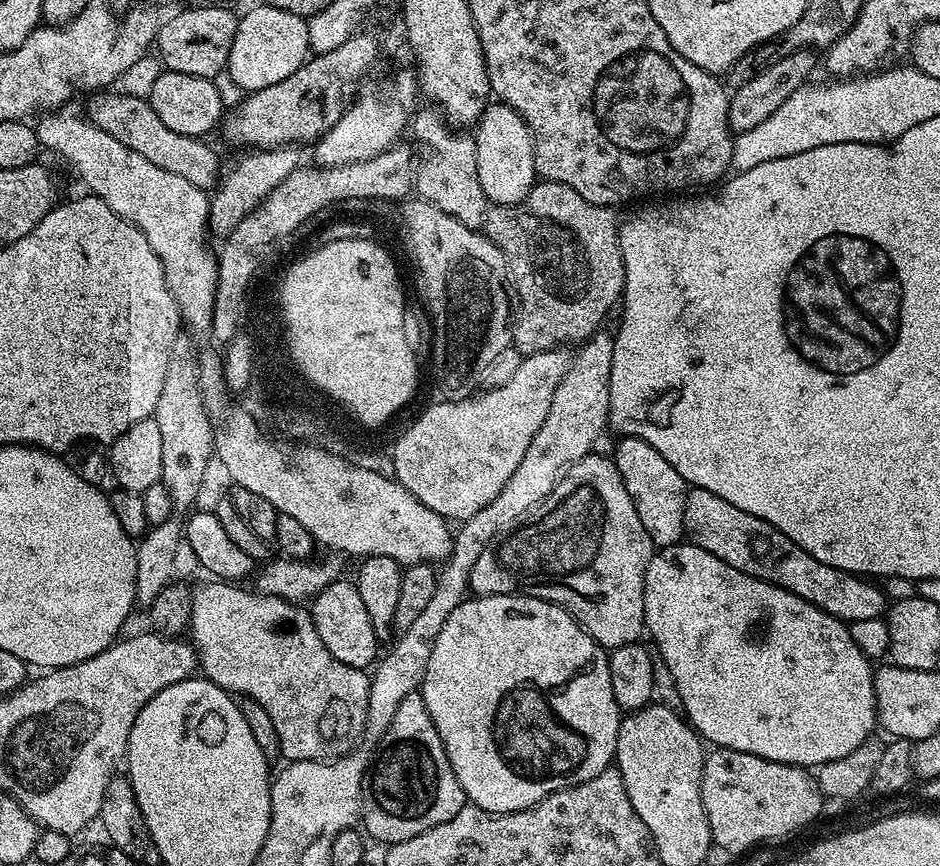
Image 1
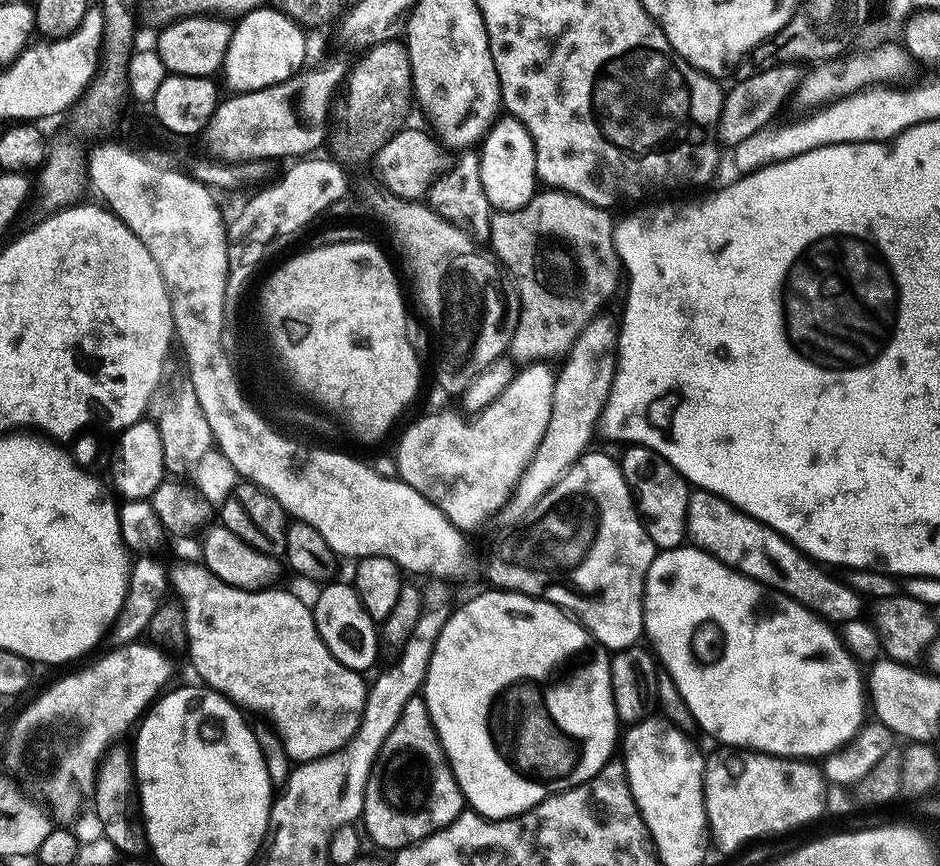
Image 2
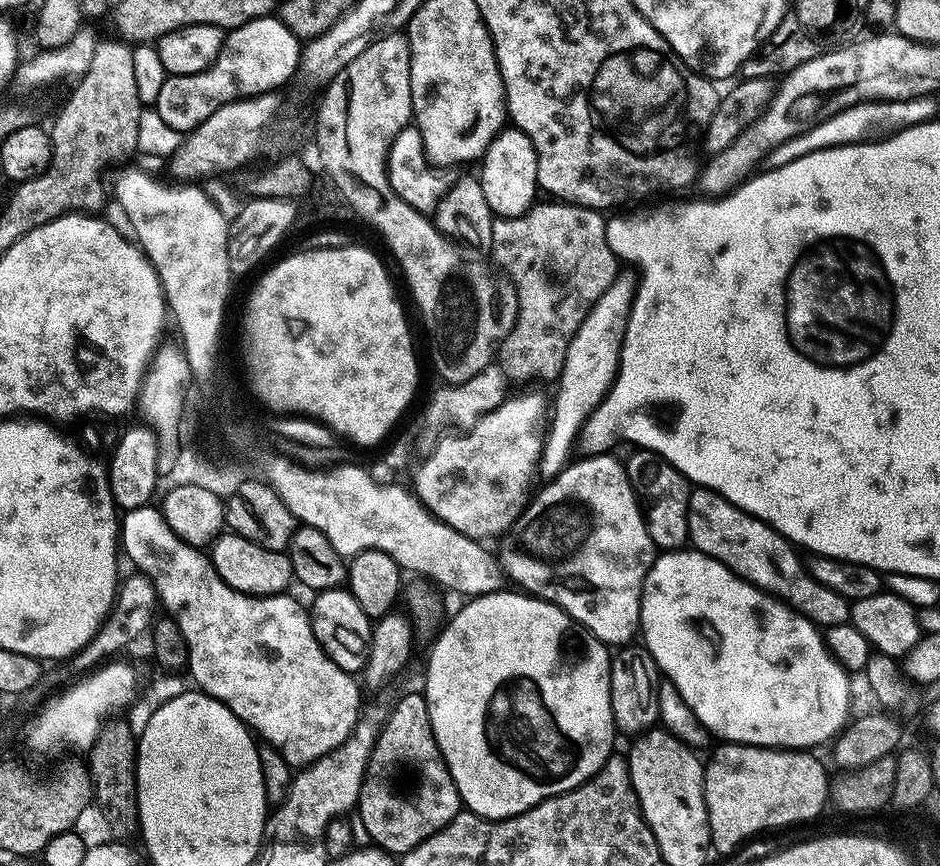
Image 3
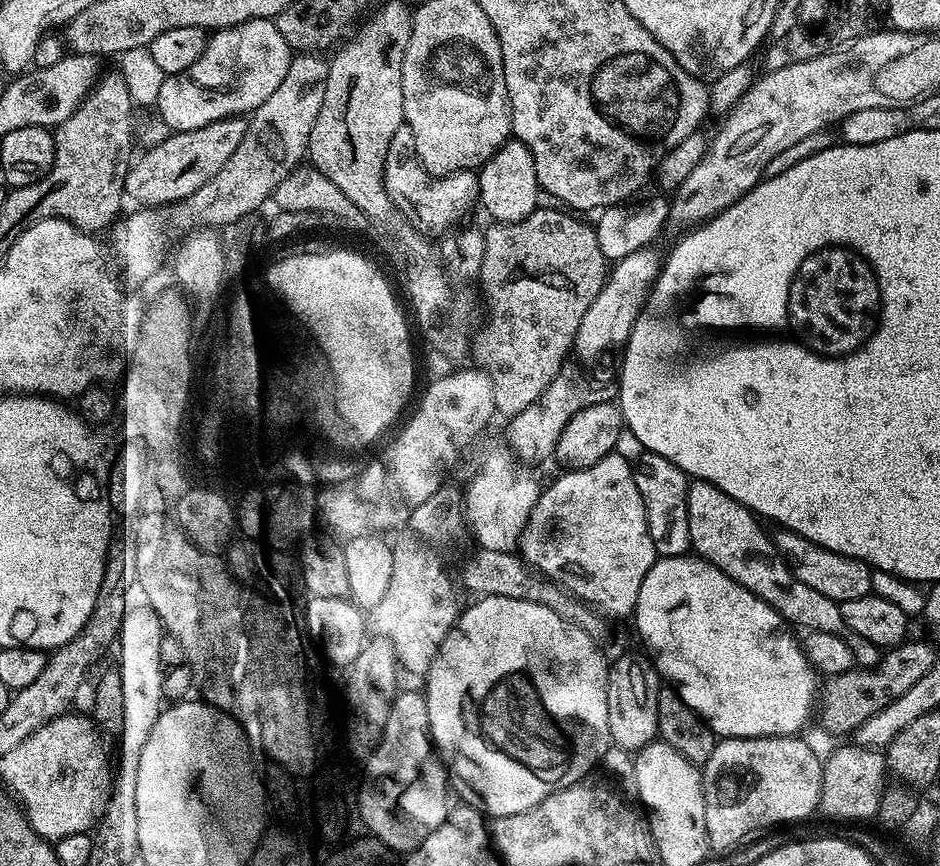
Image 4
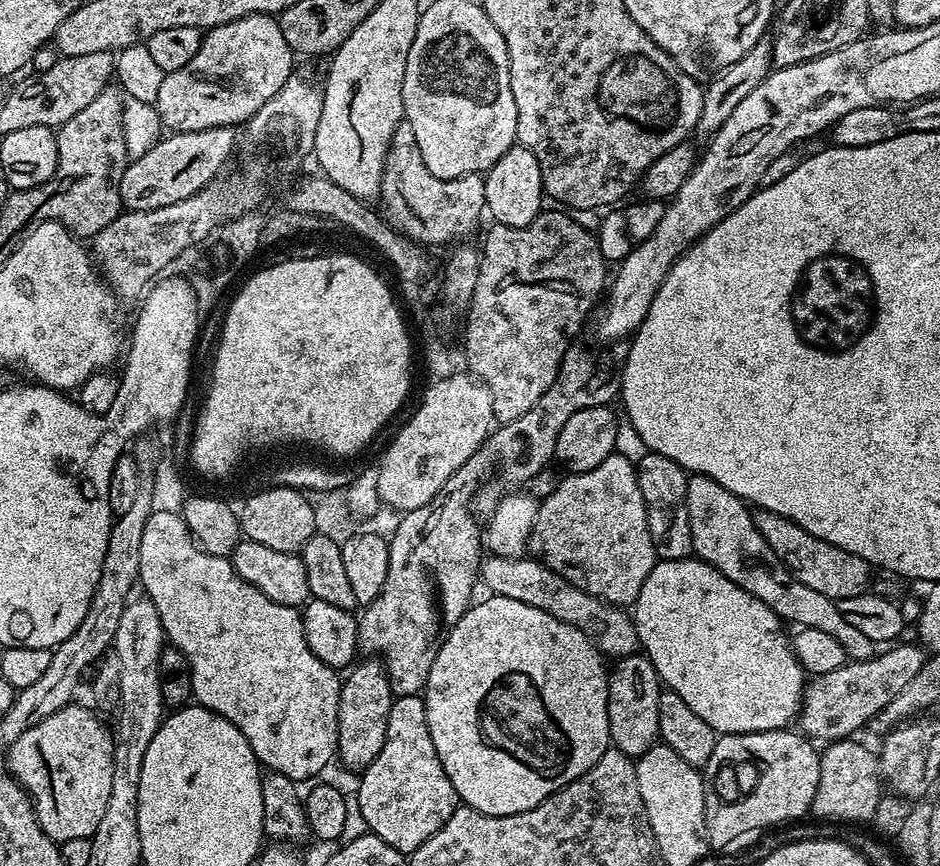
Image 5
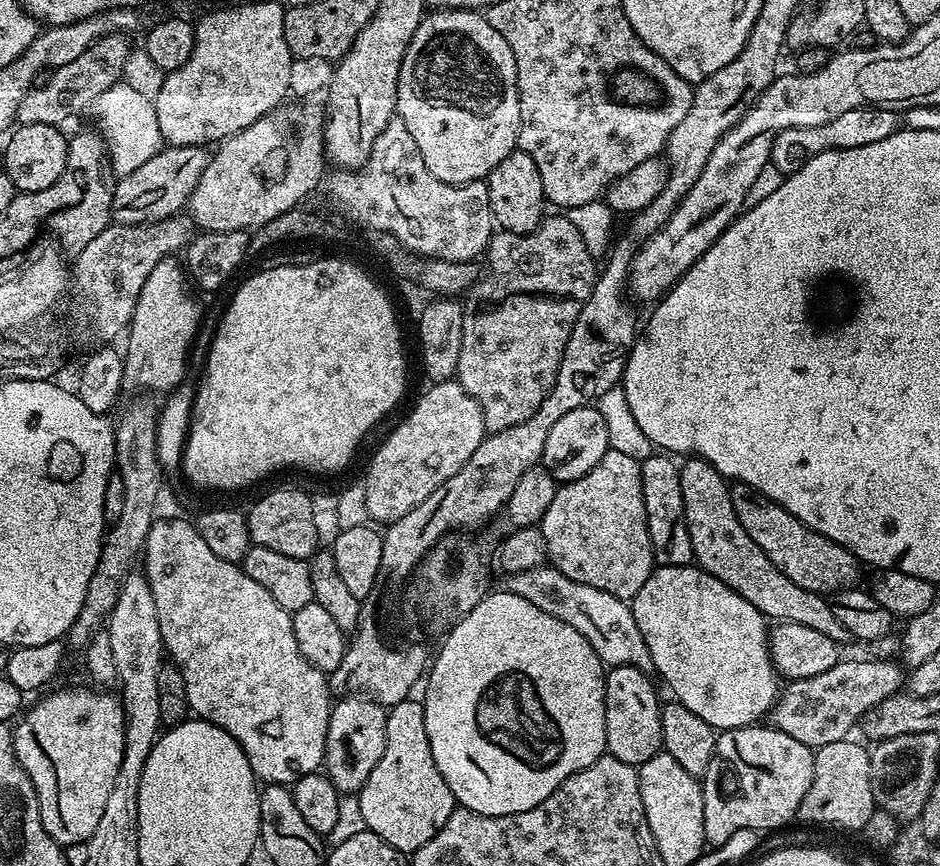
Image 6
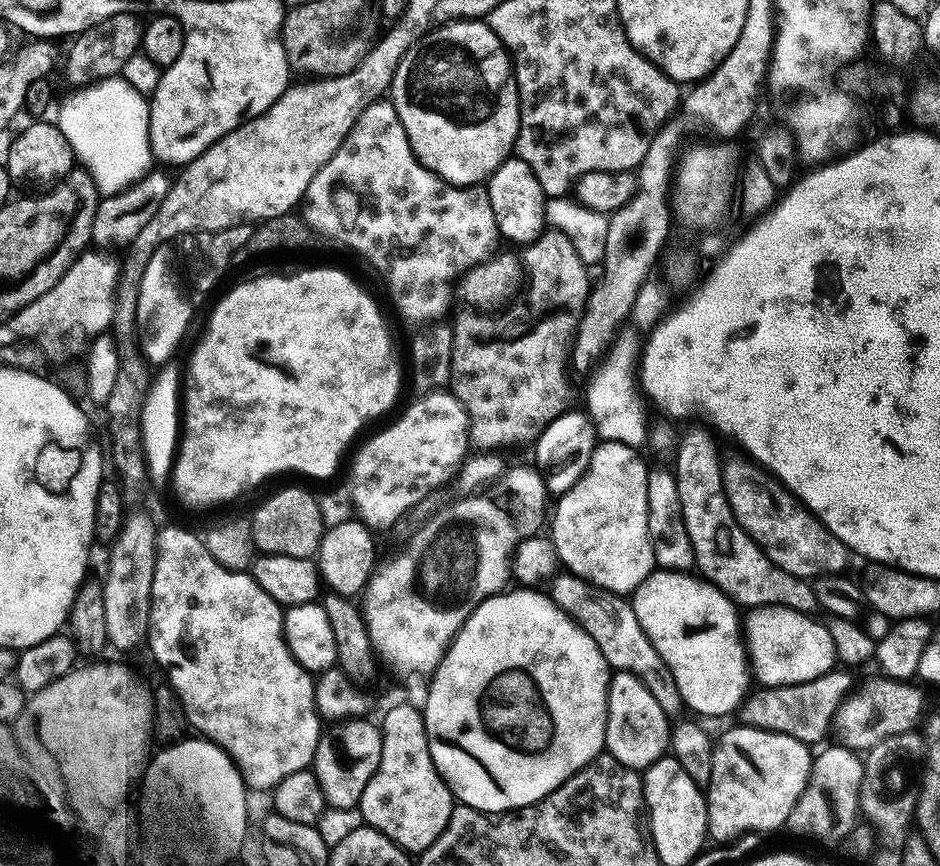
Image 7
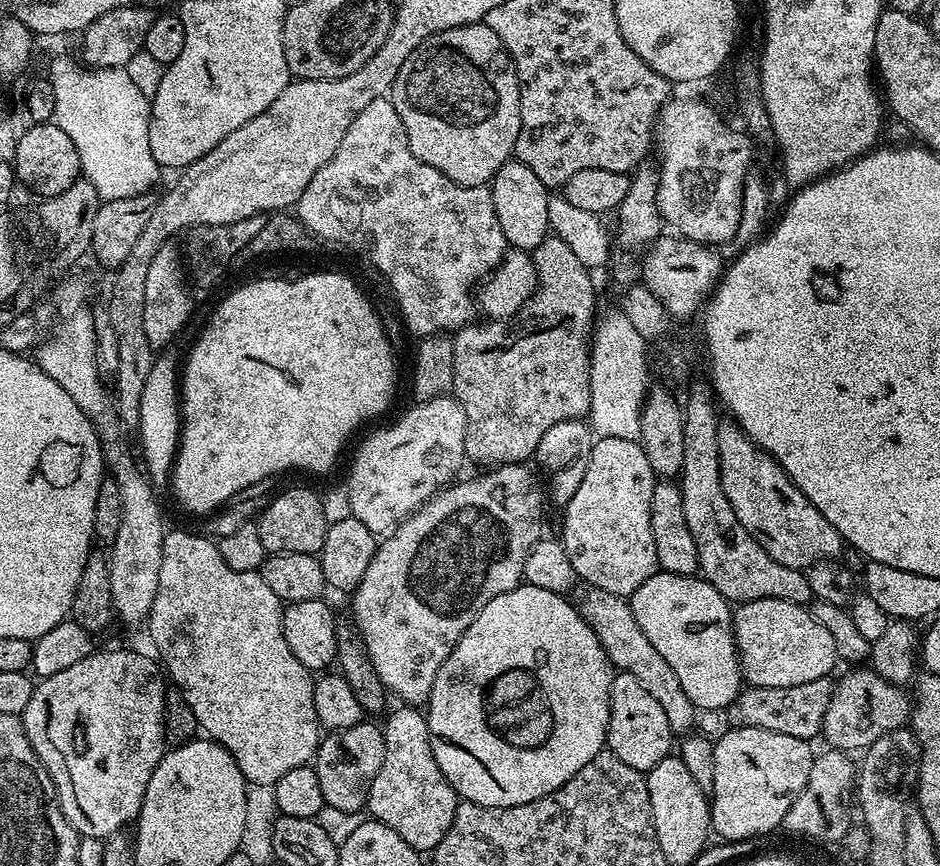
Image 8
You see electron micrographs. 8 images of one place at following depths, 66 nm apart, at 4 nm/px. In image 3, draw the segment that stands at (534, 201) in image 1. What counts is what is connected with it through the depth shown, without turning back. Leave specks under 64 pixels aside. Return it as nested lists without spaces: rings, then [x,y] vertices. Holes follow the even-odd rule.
[[[563,202],[540,203],[533,203],[523,216],[505,216],[492,221],[491,259],[496,259],[497,264],[509,272],[520,299],[512,330],[498,346],[498,366],[503,370],[505,380],[513,385],[528,384],[531,380],[559,381],[572,337],[594,302],[606,294],[618,271],[618,258],[614,250],[610,250],[610,242],[606,242],[605,217],[600,217],[603,215],[597,209]]]

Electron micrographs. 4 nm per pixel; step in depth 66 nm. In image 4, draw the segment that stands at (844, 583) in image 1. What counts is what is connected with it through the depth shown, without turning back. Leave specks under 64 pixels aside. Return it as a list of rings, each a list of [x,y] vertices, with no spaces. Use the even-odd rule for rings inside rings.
[[[693,479],[688,486],[688,517],[690,542],[695,551],[702,554],[703,559],[711,560],[714,566],[722,570],[722,574],[736,577],[738,583],[746,586],[746,590],[750,590],[758,598],[767,600],[770,607],[774,608],[779,616],[783,616],[789,625],[808,624],[806,626],[808,632],[843,633],[845,631],[839,603],[826,598],[826,594],[818,594],[811,586],[806,586],[806,582],[798,582],[798,578],[780,555],[780,549],[776,547],[773,537],[763,532],[765,525],[751,508],[737,504],[734,498],[727,496],[720,488],[714,488],[710,482]]]

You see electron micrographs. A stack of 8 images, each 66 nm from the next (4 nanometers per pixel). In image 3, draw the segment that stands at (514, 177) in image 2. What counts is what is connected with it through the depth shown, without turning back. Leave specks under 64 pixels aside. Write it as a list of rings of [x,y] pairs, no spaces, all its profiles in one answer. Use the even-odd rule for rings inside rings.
[[[515,126],[505,127],[484,151],[480,166],[478,179],[482,194],[486,194],[486,202],[493,214],[500,218],[523,216],[532,207],[538,193],[538,162],[534,146],[524,132],[518,131]]]

